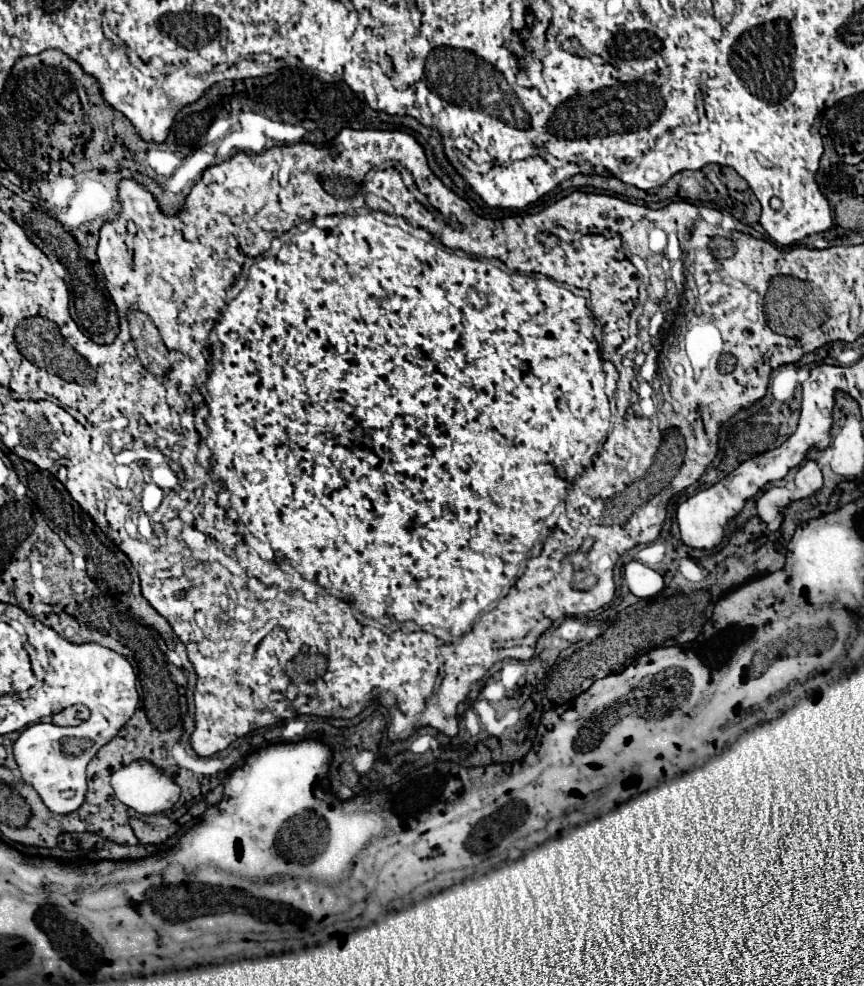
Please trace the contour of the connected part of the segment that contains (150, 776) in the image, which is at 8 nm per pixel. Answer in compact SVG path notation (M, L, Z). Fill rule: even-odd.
M144 759L133 761L122 767L111 777L111 786L120 803L132 805L132 809L140 815L158 815L174 807L174 803L180 797L180 787L166 777L162 771L158 771L154 765Z

